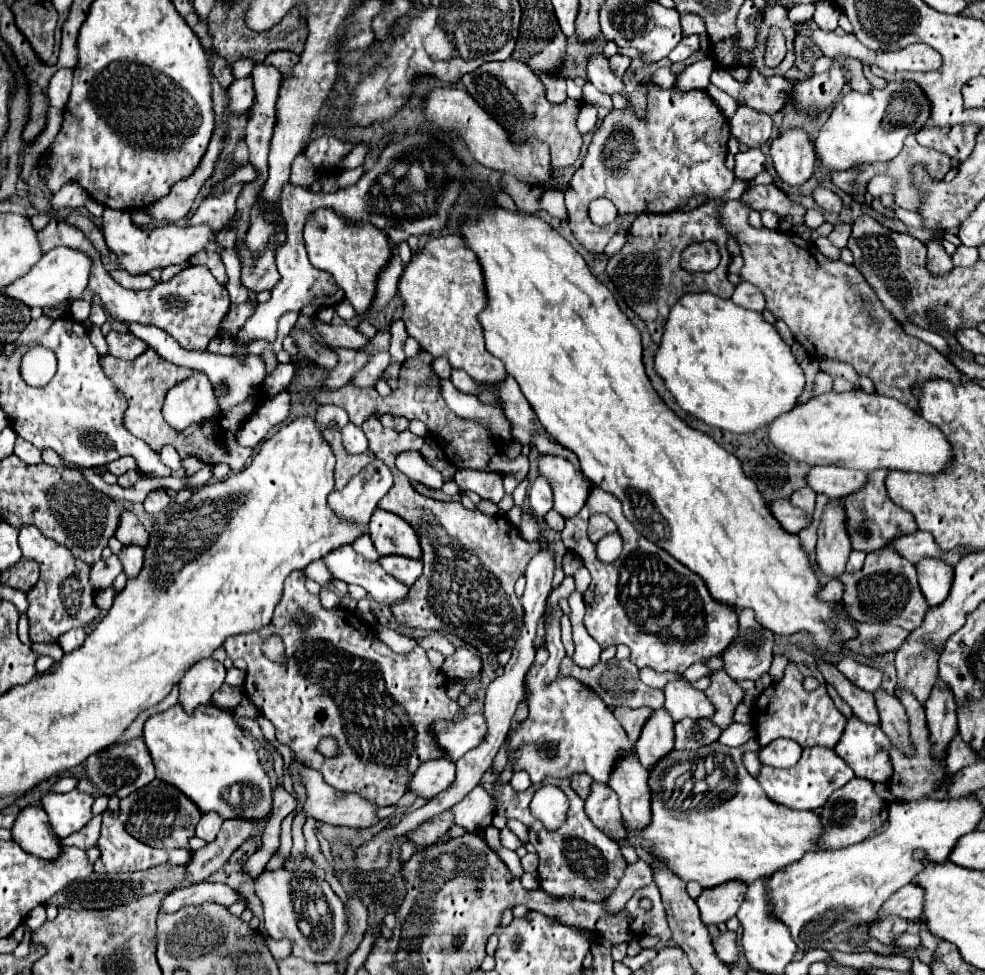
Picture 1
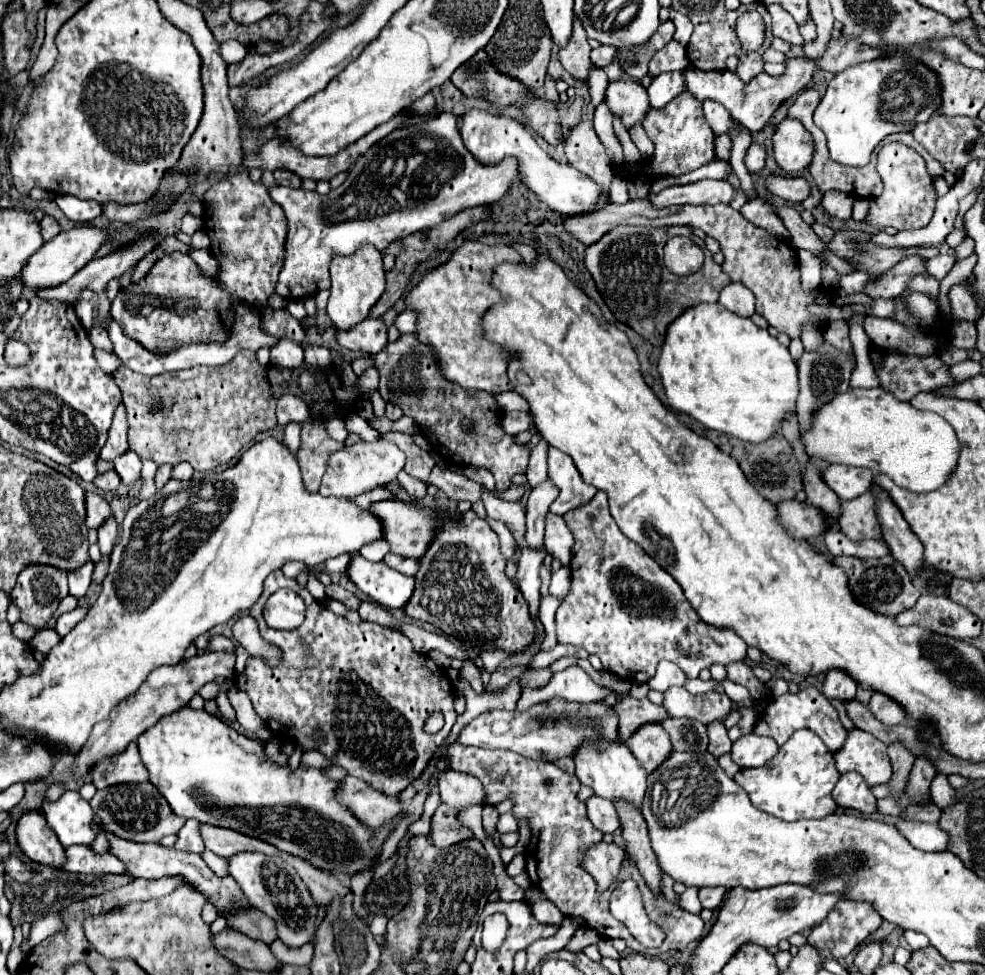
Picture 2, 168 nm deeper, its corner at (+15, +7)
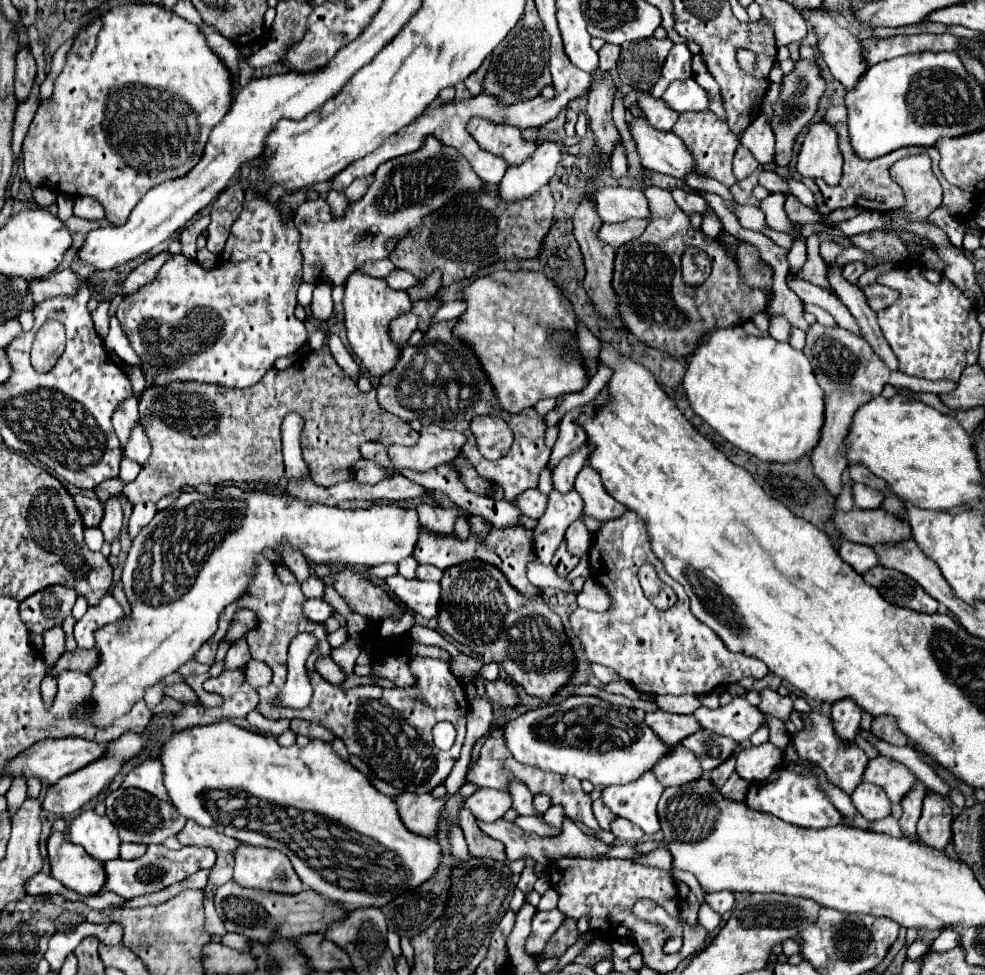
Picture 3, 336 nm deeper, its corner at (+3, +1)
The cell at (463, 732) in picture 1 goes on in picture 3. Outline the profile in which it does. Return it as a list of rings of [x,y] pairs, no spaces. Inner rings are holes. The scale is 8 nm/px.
[[[569,696],[561,704],[547,704],[525,712],[503,724],[501,730],[505,746],[521,764],[541,768],[543,772],[575,776],[579,780],[587,778],[595,786],[627,784],[645,770],[651,770],[671,748],[637,718],[633,708],[611,706],[597,696]]]

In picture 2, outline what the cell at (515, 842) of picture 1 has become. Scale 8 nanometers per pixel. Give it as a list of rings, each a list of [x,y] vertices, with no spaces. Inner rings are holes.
[[[511,812],[499,816],[499,822],[497,822],[497,832],[499,832],[499,834],[505,834],[505,832],[517,832],[517,830],[519,830],[517,818],[515,818]]]

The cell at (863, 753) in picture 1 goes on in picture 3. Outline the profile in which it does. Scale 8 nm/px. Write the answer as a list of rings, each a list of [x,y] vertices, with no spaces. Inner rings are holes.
[[[879,754],[877,758],[869,760],[863,780],[871,784],[879,784],[887,792],[891,802],[899,802],[903,794],[915,784],[915,774],[897,760]]]

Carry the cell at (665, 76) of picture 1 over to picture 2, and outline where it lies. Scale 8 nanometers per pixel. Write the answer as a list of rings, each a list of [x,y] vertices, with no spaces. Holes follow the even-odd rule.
[[[621,80],[607,84],[605,90],[605,102],[613,116],[619,116],[623,126],[631,130],[635,124],[643,124],[647,112],[649,112],[649,98],[647,90],[639,82],[633,80]]]

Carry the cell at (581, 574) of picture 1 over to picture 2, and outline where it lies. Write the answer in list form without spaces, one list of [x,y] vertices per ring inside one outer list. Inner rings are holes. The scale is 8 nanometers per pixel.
[[[553,512],[547,514],[547,522],[545,522],[545,548],[555,558],[559,558],[563,566],[569,566],[571,548],[573,548],[573,534],[567,528],[563,516],[557,516]]]

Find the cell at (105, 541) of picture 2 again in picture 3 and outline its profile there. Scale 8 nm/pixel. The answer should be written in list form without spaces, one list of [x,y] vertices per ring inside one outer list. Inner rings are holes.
[[[109,498],[105,502],[105,516],[99,524],[101,532],[105,534],[105,542],[115,542],[121,536],[121,526],[123,526],[123,510],[117,498]]]

